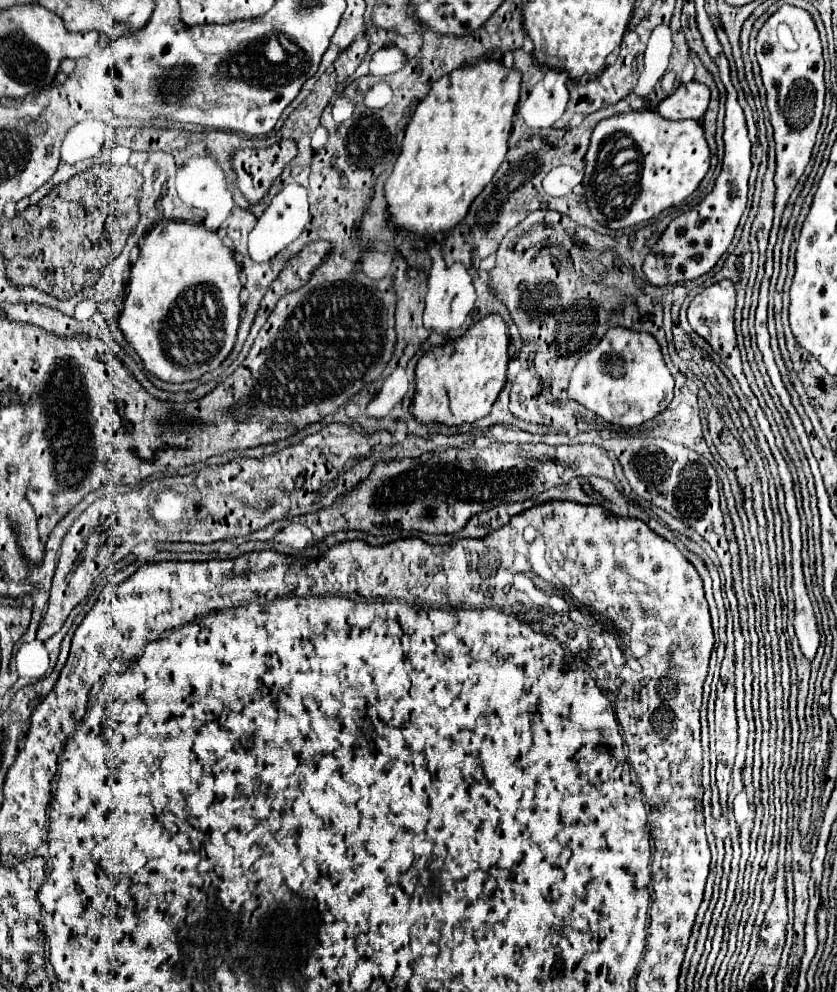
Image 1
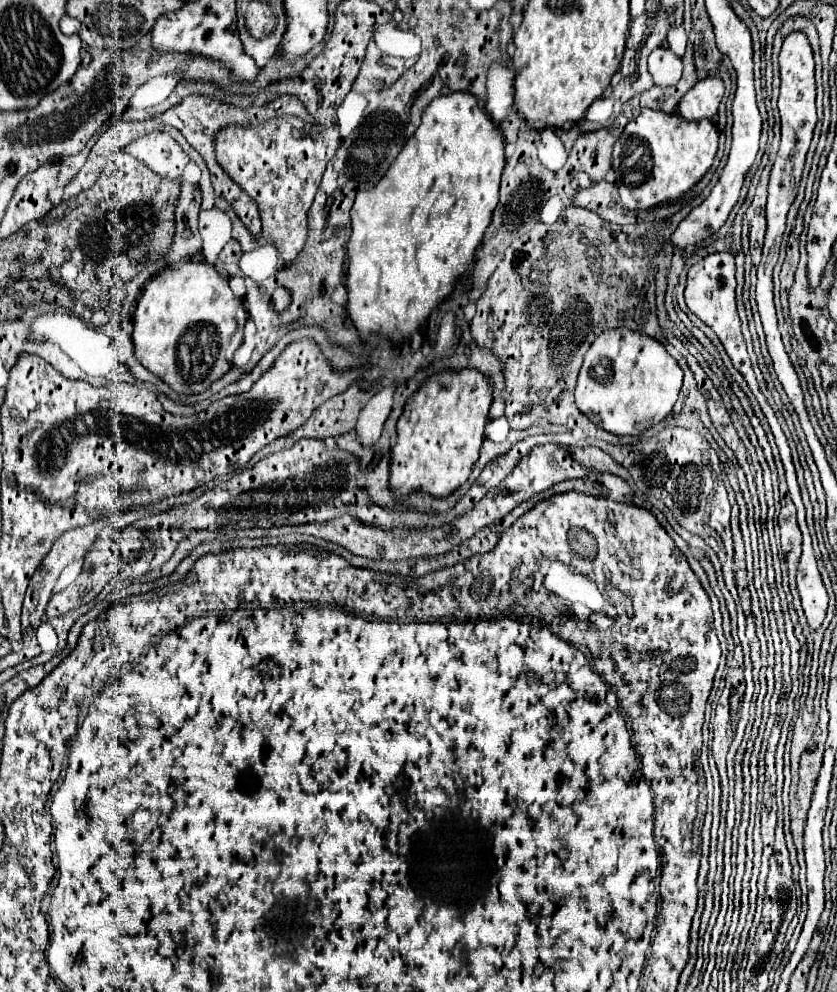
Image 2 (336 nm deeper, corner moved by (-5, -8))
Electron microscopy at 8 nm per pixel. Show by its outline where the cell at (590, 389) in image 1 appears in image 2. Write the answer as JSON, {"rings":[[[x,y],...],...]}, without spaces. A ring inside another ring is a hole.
{"rings":[[[607,329],[583,359],[575,403],[593,423],[615,435],[641,435],[663,421],[681,391],[683,371],[653,337],[629,329]]]}

